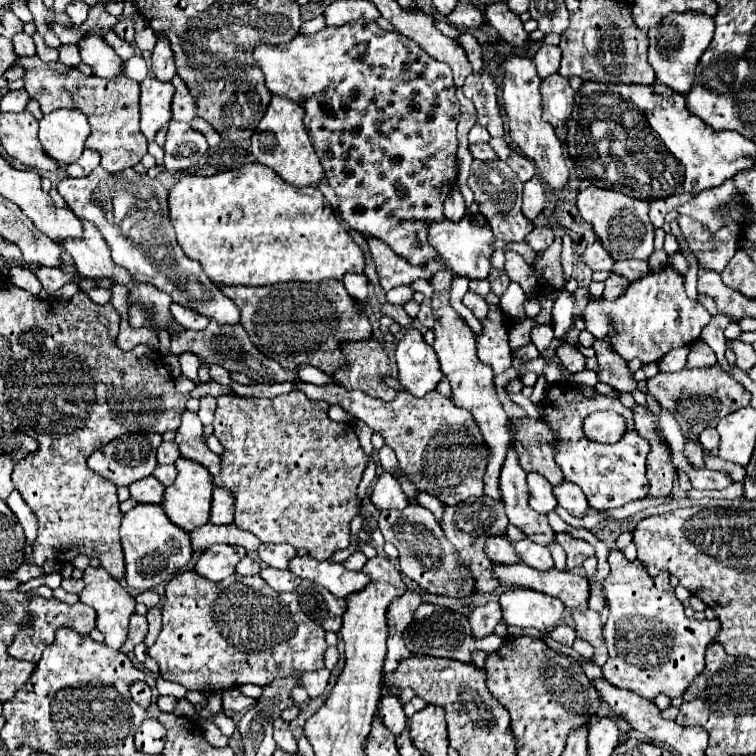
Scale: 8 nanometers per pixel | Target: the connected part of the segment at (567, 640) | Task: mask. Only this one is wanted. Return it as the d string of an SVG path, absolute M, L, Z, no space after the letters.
M561 625L561 627L557 627L557 629L551 633L551 637L553 637L555 641L559 641L561 645L571 647L573 641L575 641L575 631L573 631L571 627L567 627L567 625Z

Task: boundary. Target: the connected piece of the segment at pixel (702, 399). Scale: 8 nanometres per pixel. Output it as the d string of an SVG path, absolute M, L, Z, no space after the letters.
M719 365L713 367L703 367L703 369L689 369L689 371L677 371L677 373L657 373L655 377L647 379L647 389L649 393L659 401L663 409L667 409L683 429L683 435L687 437L687 459L703 467L703 449L699 443L693 441L693 437L699 437L703 429L715 427L719 419L727 417L729 413L747 407L751 401L751 393L737 383L731 375L727 375Z

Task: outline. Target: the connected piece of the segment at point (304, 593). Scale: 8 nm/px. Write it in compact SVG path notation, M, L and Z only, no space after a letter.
M303 579L299 583L297 597L299 597L301 609L307 613L307 617L311 617L323 629L339 633L341 617L347 609L345 599L333 597L327 589L323 589L323 585L317 585L309 579Z

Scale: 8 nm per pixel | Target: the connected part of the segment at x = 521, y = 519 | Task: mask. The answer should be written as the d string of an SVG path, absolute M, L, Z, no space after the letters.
M509 443L507 457L499 477L499 493L501 493L501 501L505 503L507 517L511 525L519 527L533 543L551 545L555 543L555 533L549 527L547 517L529 507L525 479L527 479L527 473L521 469L519 457L513 445Z

